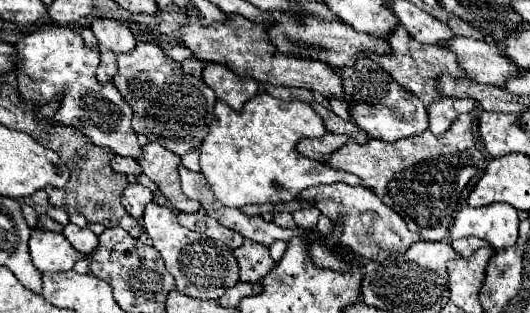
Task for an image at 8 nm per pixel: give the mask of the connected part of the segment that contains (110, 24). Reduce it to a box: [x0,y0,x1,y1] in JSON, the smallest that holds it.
[91,18,137,82]

